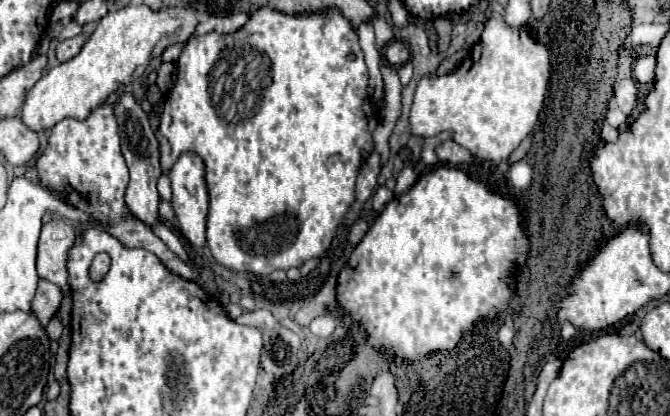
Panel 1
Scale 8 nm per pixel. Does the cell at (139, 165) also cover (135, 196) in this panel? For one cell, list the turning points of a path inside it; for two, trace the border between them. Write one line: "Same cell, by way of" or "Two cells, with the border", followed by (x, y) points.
Same cell, by way of (142, 183)

